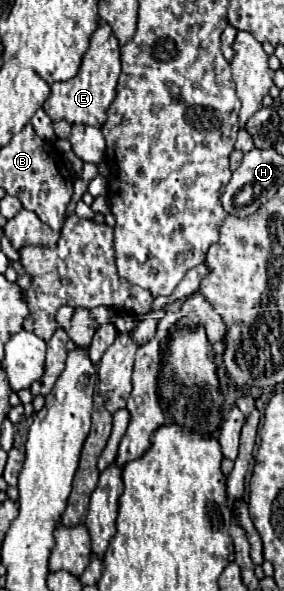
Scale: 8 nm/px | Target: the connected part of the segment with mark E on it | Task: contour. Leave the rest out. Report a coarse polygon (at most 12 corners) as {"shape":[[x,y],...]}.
{"shape":[[100,24],[72,80],[50,86],[52,120],[102,126],[120,46]]}

